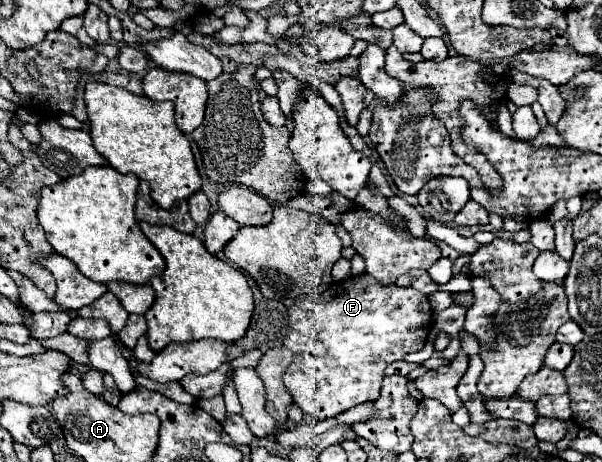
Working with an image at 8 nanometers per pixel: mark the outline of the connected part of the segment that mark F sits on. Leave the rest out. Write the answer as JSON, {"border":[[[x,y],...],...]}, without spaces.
{"border":[[[368,274],[350,278],[348,282],[334,282],[318,296],[298,296],[294,306],[288,310],[288,316],[290,326],[284,338],[284,346],[292,350],[294,360],[284,372],[284,386],[292,394],[294,404],[314,420],[336,418],[344,410],[376,400],[380,396],[384,370],[392,362],[404,360],[406,354],[422,350],[432,326],[432,308],[428,304],[428,296],[414,288],[400,288],[396,284],[384,286]]]}

